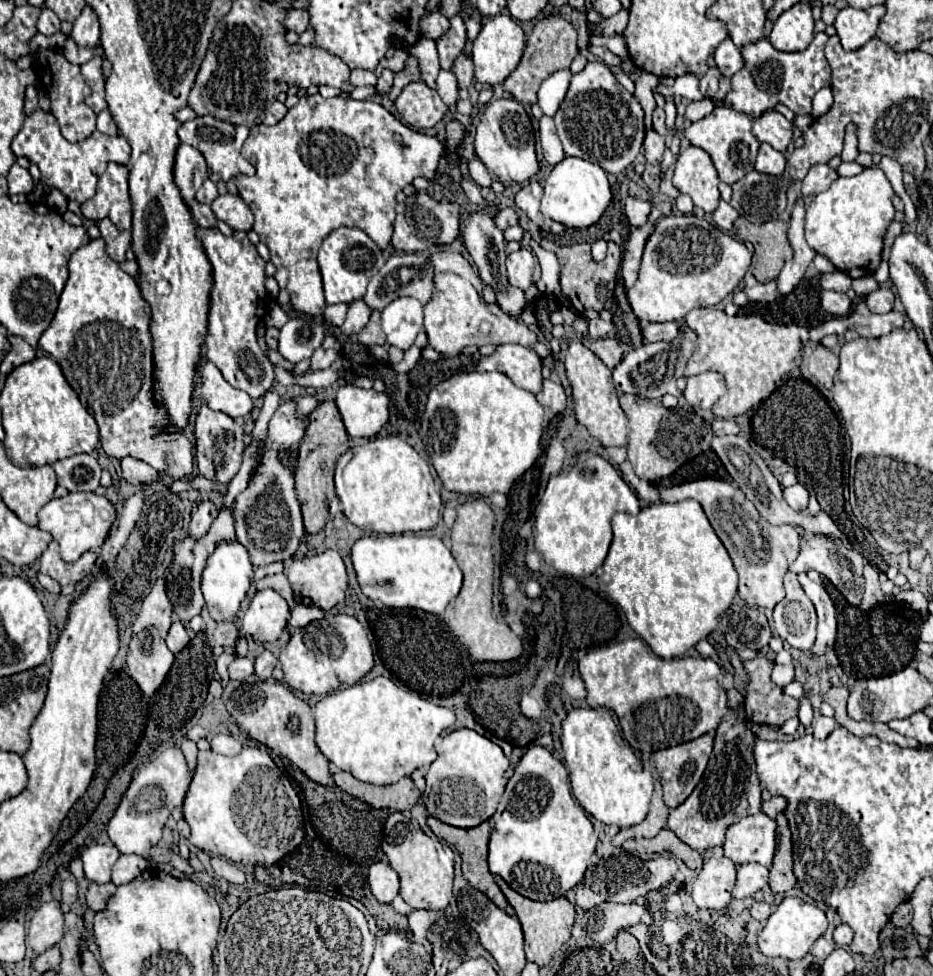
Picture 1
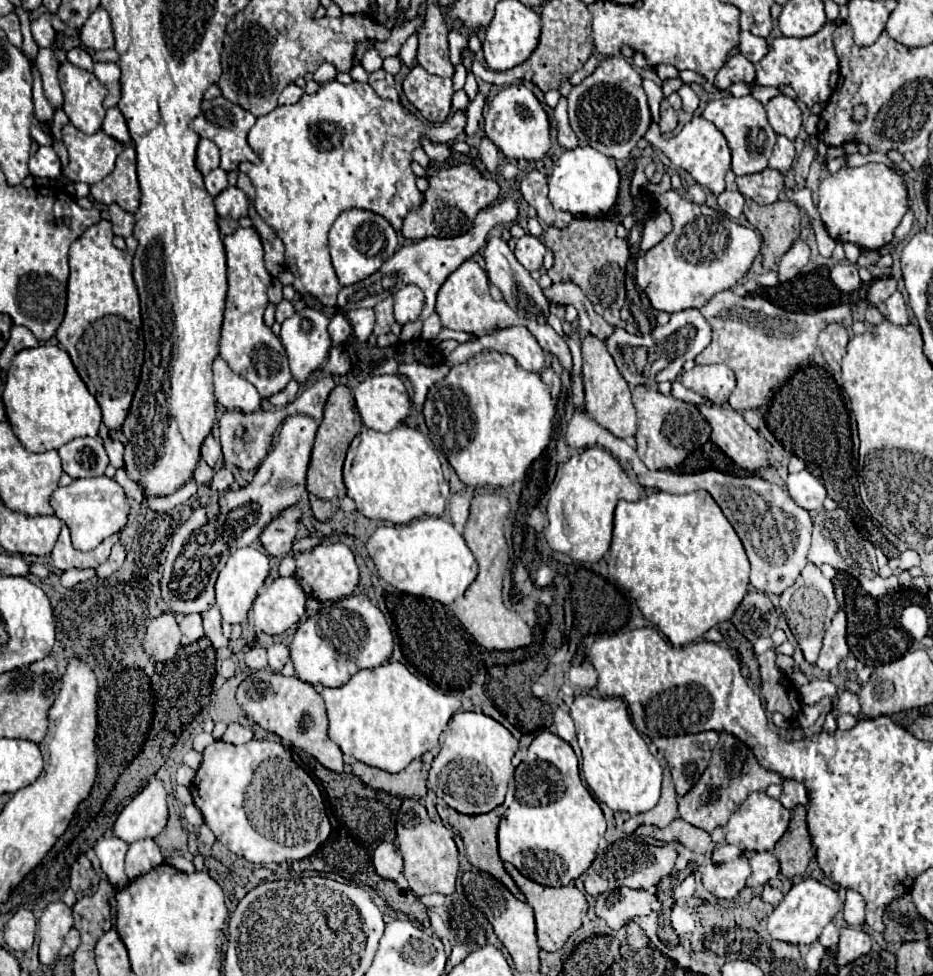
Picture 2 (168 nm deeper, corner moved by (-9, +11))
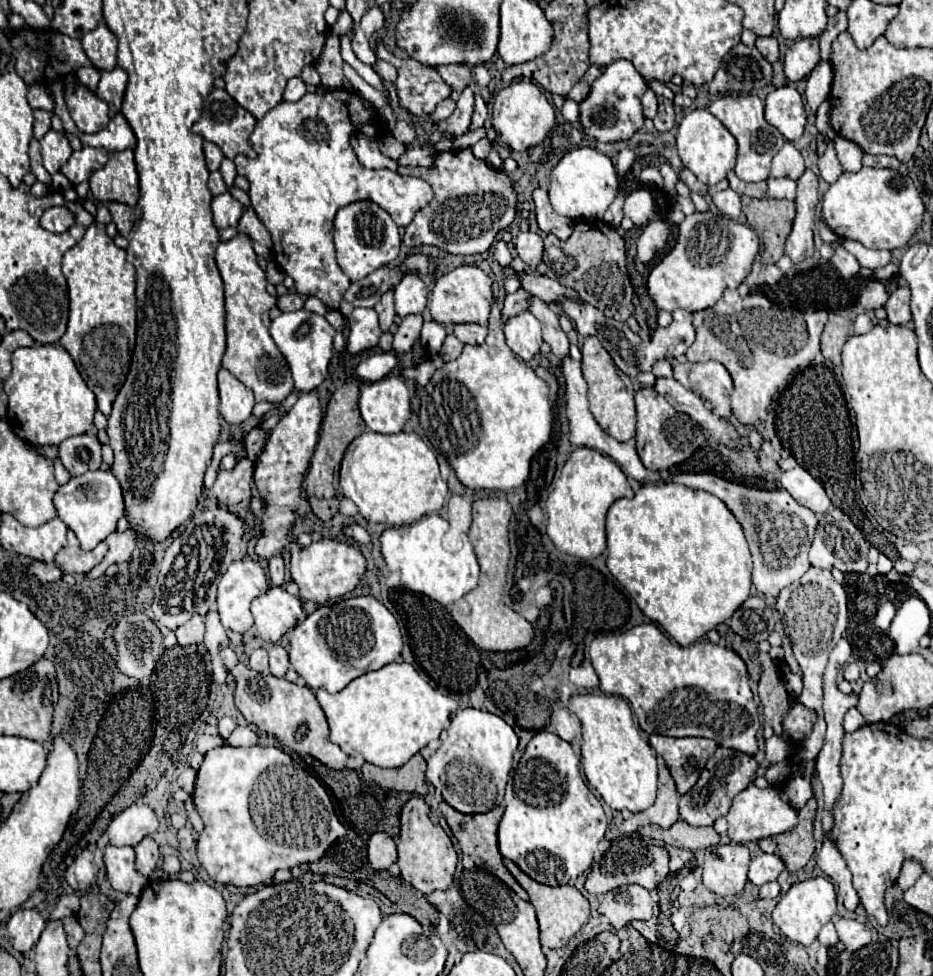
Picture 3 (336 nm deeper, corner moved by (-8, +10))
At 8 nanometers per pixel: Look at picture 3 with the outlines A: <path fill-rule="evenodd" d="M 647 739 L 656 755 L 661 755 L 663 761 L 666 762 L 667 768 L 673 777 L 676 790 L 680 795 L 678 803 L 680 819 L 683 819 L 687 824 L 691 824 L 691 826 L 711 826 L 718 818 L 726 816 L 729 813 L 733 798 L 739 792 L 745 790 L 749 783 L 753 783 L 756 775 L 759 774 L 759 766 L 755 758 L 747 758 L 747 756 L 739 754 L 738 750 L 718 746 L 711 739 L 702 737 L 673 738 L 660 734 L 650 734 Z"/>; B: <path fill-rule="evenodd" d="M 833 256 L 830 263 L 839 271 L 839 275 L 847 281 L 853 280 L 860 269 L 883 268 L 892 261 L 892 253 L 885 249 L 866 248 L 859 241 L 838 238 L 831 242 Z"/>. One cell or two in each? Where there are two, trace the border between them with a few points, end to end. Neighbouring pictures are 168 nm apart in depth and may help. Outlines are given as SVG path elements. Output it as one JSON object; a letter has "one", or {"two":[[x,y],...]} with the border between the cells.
{"A":{"two":[[718,746],[704,765],[694,784],[680,795]]},"B":{"two":[[844,240],[843,244],[861,267]]}}

